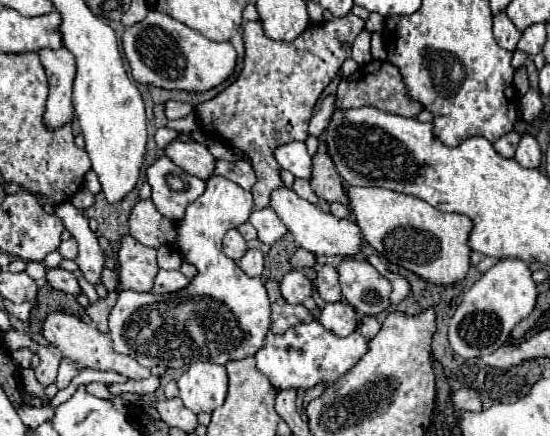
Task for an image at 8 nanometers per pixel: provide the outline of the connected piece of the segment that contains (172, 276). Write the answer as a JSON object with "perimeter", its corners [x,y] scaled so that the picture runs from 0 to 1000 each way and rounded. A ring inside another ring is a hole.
{"perimeter":[[[293,617],[282,635],[282,654],[275,672],[315,672],[344,654],[344,640],[329,622],[300,622]]]}

